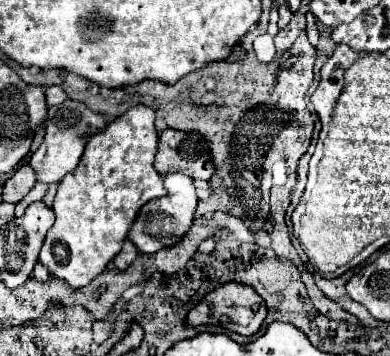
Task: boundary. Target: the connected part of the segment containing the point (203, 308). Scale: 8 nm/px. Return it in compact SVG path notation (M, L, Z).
M231 282L231 284L223 284L223 286L215 288L209 296L205 296L191 310L191 316L185 318L185 326L201 326L201 324L225 326L227 330L233 330L237 334L253 336L261 328L261 322L265 320L265 316L267 316L267 308L265 308L265 302L261 300L261 296L251 286Z

